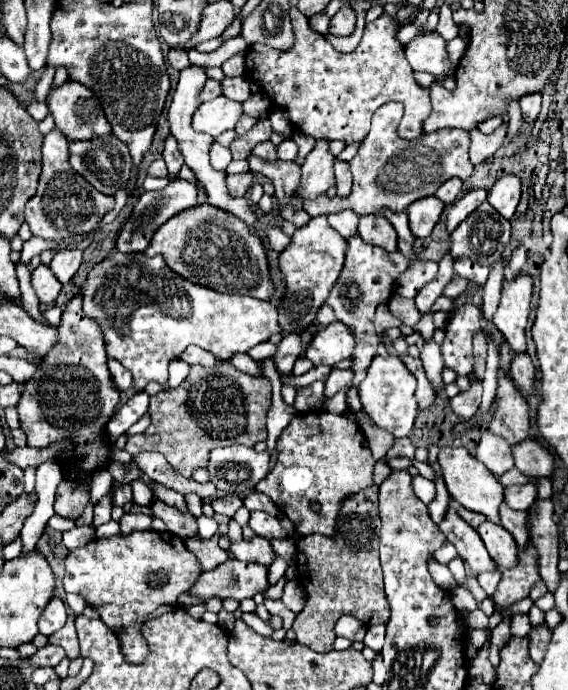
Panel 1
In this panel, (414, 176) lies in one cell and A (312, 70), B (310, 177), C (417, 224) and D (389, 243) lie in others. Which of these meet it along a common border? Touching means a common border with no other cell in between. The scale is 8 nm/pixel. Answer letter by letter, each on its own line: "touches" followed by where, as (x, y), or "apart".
A: touches (372, 116)
B: touches (315, 197)
C: touches (419, 199)
D: touches (370, 214)

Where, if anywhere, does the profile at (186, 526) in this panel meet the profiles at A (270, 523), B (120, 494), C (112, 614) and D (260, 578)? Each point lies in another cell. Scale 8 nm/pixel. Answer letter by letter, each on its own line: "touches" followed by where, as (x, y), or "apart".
A: apart
B: apart
C: touches (176, 534)
D: apart

